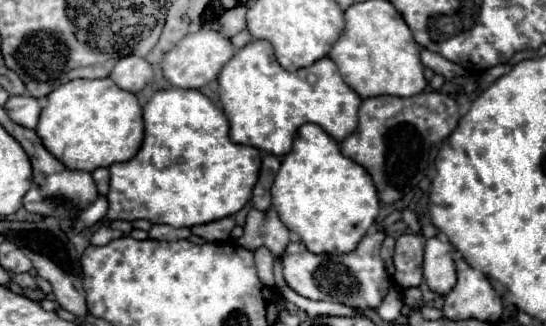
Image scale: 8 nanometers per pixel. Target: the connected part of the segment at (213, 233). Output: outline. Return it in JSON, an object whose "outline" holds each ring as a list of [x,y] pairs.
{"outline":[[[227,216],[227,218],[221,218],[221,220],[209,222],[209,224],[193,226],[191,232],[205,238],[205,240],[209,240],[209,242],[217,242],[217,240],[227,240],[233,228],[235,228],[235,218]]]}

